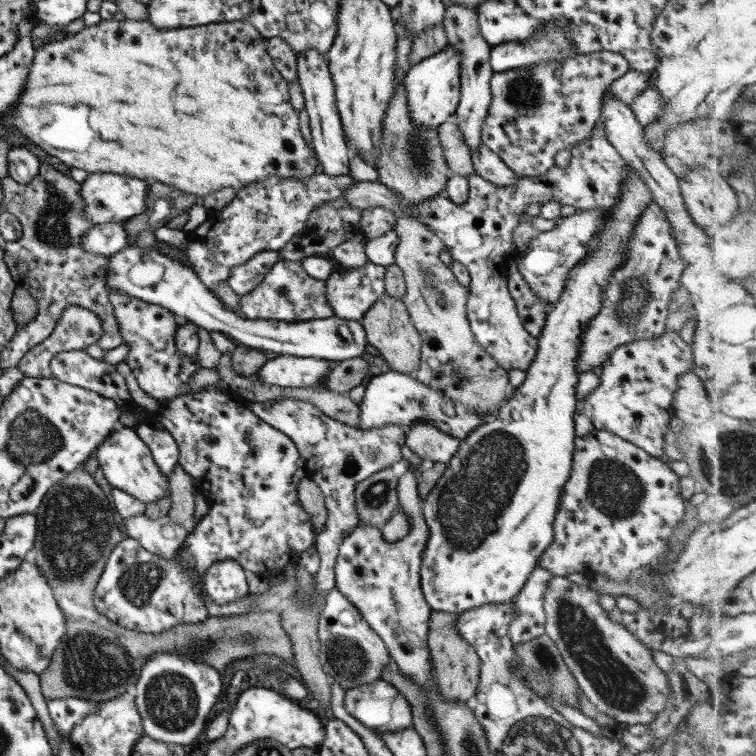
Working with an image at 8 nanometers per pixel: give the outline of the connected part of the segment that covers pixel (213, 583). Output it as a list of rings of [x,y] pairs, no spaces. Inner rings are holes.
[[[216,560],[202,576],[203,590],[217,606],[231,604],[247,596],[245,570],[236,560]]]

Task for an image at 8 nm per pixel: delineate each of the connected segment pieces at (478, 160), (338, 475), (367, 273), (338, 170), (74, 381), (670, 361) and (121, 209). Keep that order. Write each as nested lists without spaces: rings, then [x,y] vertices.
[[[483,144],[479,150],[470,154],[473,174],[491,183],[493,187],[509,187],[515,185],[517,176],[511,172],[507,165],[499,159],[491,150],[487,150]]]
[[[294,398],[251,402],[249,410],[265,424],[291,439],[303,459],[306,476],[322,492],[326,519],[322,530],[316,533],[314,538],[313,546],[320,562],[318,571],[314,574],[314,585],[317,593],[327,594],[335,588],[333,567],[338,546],[359,521],[354,507],[354,484],[399,461],[401,459],[399,446],[404,444],[405,434],[402,428],[394,424],[386,424],[381,428],[343,424],[325,416],[305,400]]]
[[[367,261],[361,268],[335,265],[325,280],[325,298],[333,315],[357,320],[384,294],[385,267]]]
[[[312,48],[296,53],[296,78],[304,98],[304,110],[307,112],[312,150],[321,167],[319,172],[333,177],[347,175],[350,151],[343,137],[341,120],[337,107],[335,107],[333,81],[325,57]]]
[[[85,351],[58,352],[49,361],[50,373],[55,380],[96,392],[119,406],[130,407],[130,394],[123,375],[115,366],[87,355]]]
[[[666,330],[655,338],[633,340],[622,344],[612,350],[607,360],[602,364],[598,374],[600,381],[597,388],[579,402],[582,406],[581,414],[589,419],[593,429],[615,434],[615,436],[634,444],[637,448],[642,448],[649,456],[654,456],[665,463],[669,458],[663,453],[661,444],[663,444],[663,434],[670,430],[667,426],[667,420],[672,414],[671,402],[677,390],[678,376],[691,371],[693,367],[687,333]]]
[[[93,173],[88,174],[80,186],[80,199],[85,203],[84,219],[92,224],[124,222],[129,217],[147,210],[147,181],[139,180],[139,178],[114,173]]]

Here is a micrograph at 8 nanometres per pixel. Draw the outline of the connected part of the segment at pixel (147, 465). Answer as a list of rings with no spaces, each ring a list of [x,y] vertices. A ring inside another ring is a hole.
[[[116,425],[93,452],[105,480],[112,488],[118,488],[133,498],[147,504],[168,494],[167,478],[153,462],[147,445],[135,434],[134,427]]]

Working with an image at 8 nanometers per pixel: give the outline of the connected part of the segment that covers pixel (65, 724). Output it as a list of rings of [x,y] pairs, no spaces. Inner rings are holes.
[[[62,698],[46,700],[48,715],[51,717],[54,730],[68,739],[69,731],[84,716],[94,712],[100,701],[83,700],[80,698]]]

